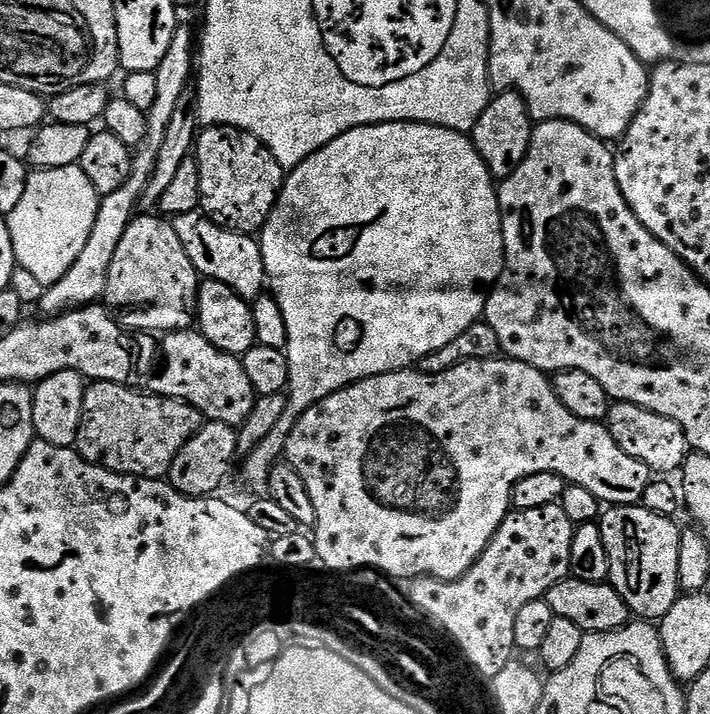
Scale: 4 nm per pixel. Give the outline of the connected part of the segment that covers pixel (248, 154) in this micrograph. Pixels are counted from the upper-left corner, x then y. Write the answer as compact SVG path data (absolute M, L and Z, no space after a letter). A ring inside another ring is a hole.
M225 124L208 126L197 135L194 155L200 175L200 208L208 219L232 232L259 233L284 188L286 169L254 134Z

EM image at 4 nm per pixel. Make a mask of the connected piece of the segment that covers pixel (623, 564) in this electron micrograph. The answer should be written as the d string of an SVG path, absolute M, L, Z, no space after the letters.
M618 504L615 506L608 506L600 513L598 521L600 529L602 530L602 542L606 542L606 554L610 558L610 570L608 571L608 580L618 590L618 594L622 594L622 598L626 602L629 613L633 617L639 618L644 622L659 622L662 617L670 610L670 606L674 606L674 602L680 599L682 593L680 590L680 583L678 582L678 546L680 545L680 538L682 535L681 529L676 529L677 521L670 516L663 516L662 514L654 514L650 510L646 510L642 506L635 504Z

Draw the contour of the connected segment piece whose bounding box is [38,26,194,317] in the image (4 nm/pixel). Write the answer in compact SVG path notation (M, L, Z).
M184 26L177 27L174 42L170 42L170 50L166 50L166 58L156 67L158 95L154 98L154 106L147 112L148 133L143 144L135 149L132 158L132 173L114 194L103 197L98 206L98 218L94 218L94 230L90 230L90 238L86 238L86 246L82 246L82 254L66 270L64 277L58 282L47 285L44 296L38 305L49 317L59 316L74 308L86 308L97 303L106 290L106 282L110 274L110 262L114 262L114 253L118 251L118 242L122 242L122 234L126 234L126 226L138 212L141 196L150 182L150 174L154 174L154 162L158 158L158 150L162 150L162 138L166 134L166 126L170 126L170 118L174 115L174 105L178 98L189 88L194 76L194 32Z

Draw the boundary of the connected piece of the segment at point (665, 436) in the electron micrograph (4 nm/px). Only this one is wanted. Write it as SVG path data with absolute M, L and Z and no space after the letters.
M625 400L613 403L609 407L606 427L614 442L622 446L622 450L626 450L630 458L645 464L652 474L679 473L690 453L684 428L678 422L674 422L674 418L654 414L654 410L646 410Z

